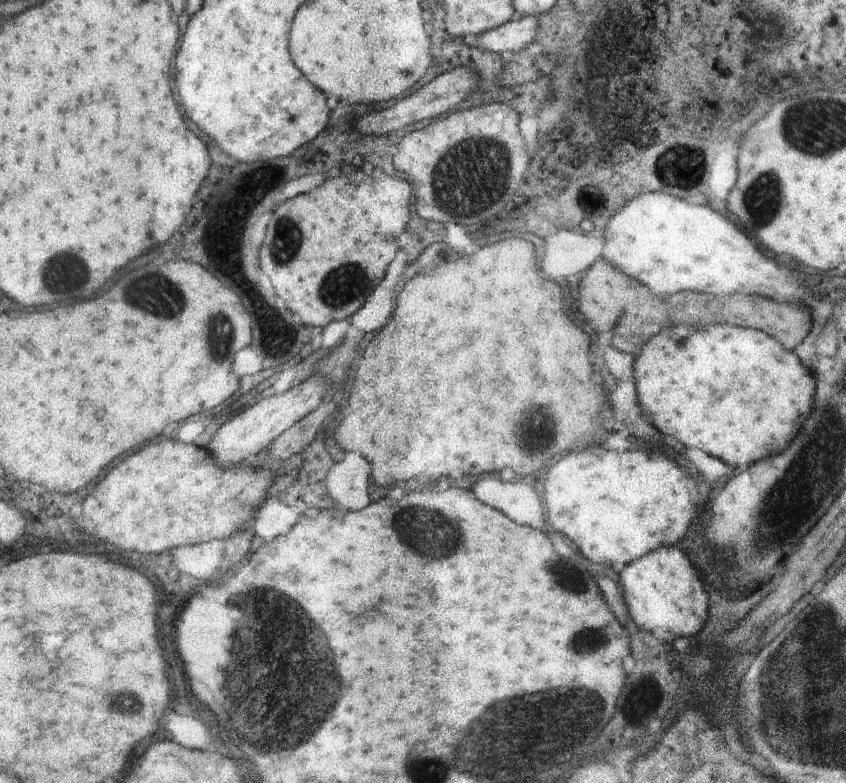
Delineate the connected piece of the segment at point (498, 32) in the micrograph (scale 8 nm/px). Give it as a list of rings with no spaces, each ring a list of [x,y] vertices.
[[[527,15],[523,20],[508,21],[499,27],[488,29],[480,33],[476,40],[477,46],[482,51],[517,53],[525,49],[534,39],[537,27],[537,18]]]

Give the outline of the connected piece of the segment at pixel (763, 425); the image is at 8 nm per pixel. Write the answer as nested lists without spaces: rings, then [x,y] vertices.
[[[667,324],[664,330],[651,336],[648,342],[641,348],[641,353],[635,357],[633,364],[633,375],[635,376],[635,387],[638,395],[638,402],[641,406],[643,415],[651,418],[654,426],[660,433],[674,437],[678,442],[682,442],[684,446],[700,448],[706,454],[712,454],[716,458],[720,458],[726,464],[732,464],[734,468],[740,470],[752,462],[761,461],[764,457],[777,455],[788,448],[788,444],[794,440],[798,434],[801,424],[808,418],[810,409],[812,408],[812,398],[814,398],[815,378],[806,366],[802,366],[802,362],[796,358],[794,352],[790,352],[784,348],[778,340],[770,338],[768,334],[760,332],[760,330],[750,330],[750,328],[738,328],[738,325],[719,325],[707,324],[704,328],[684,328],[682,326],[671,326]]]

